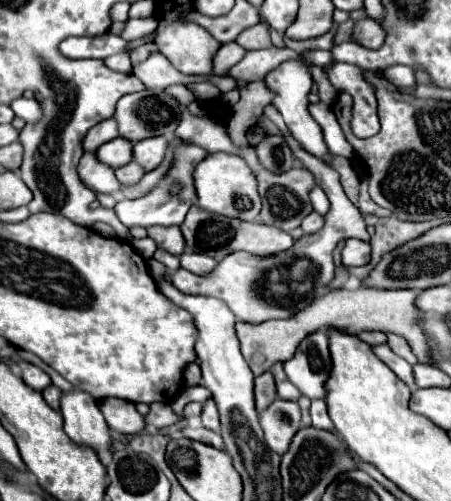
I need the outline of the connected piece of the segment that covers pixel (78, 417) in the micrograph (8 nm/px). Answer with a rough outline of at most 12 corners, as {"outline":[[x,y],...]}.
{"outline":[[84,391],[64,393],[66,435],[94,451],[112,447],[110,427]]}

